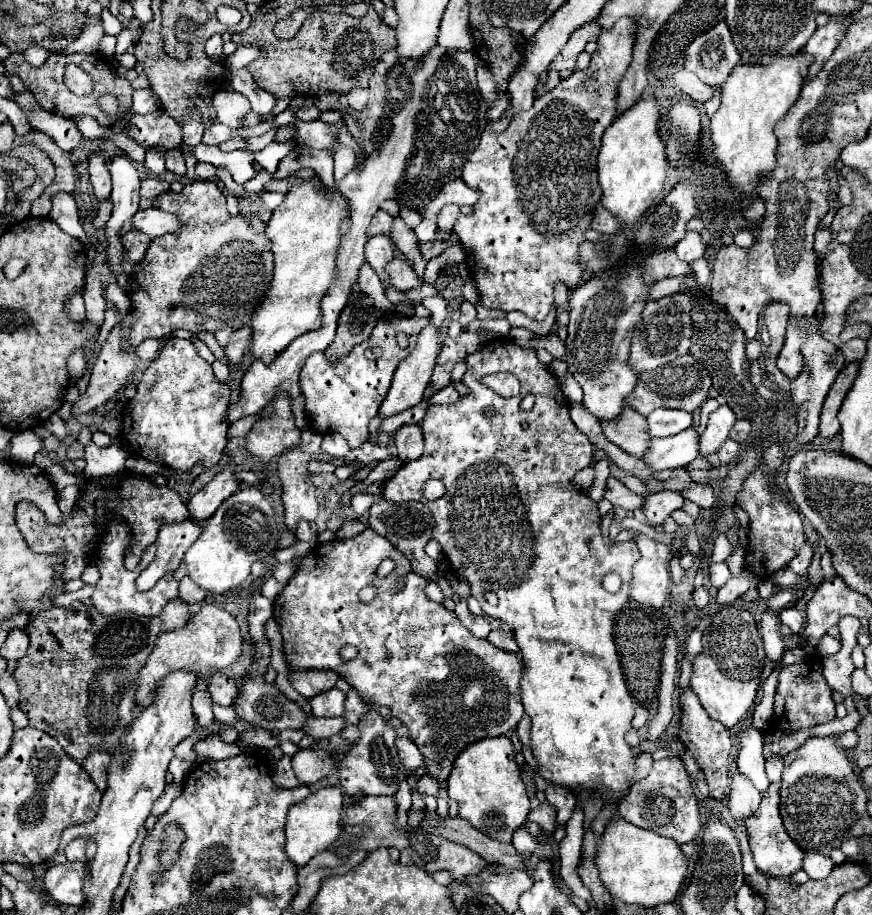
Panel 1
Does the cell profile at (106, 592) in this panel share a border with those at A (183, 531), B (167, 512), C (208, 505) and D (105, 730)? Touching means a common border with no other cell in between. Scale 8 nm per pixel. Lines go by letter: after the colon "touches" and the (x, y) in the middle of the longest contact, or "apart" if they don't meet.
A: touches (144, 569)
B: touches (121, 519)
C: apart
D: touches (131, 612)

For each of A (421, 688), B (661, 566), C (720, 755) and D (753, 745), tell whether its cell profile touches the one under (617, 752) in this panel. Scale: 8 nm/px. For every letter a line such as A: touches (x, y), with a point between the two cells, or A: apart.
A: touches (520, 681)
B: touches (637, 560)
C: apart
D: apart

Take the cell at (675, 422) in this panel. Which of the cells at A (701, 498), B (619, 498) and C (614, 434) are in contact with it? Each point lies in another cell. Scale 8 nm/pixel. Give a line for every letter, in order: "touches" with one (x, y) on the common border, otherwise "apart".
A: apart
B: apart
C: touches (648, 427)

